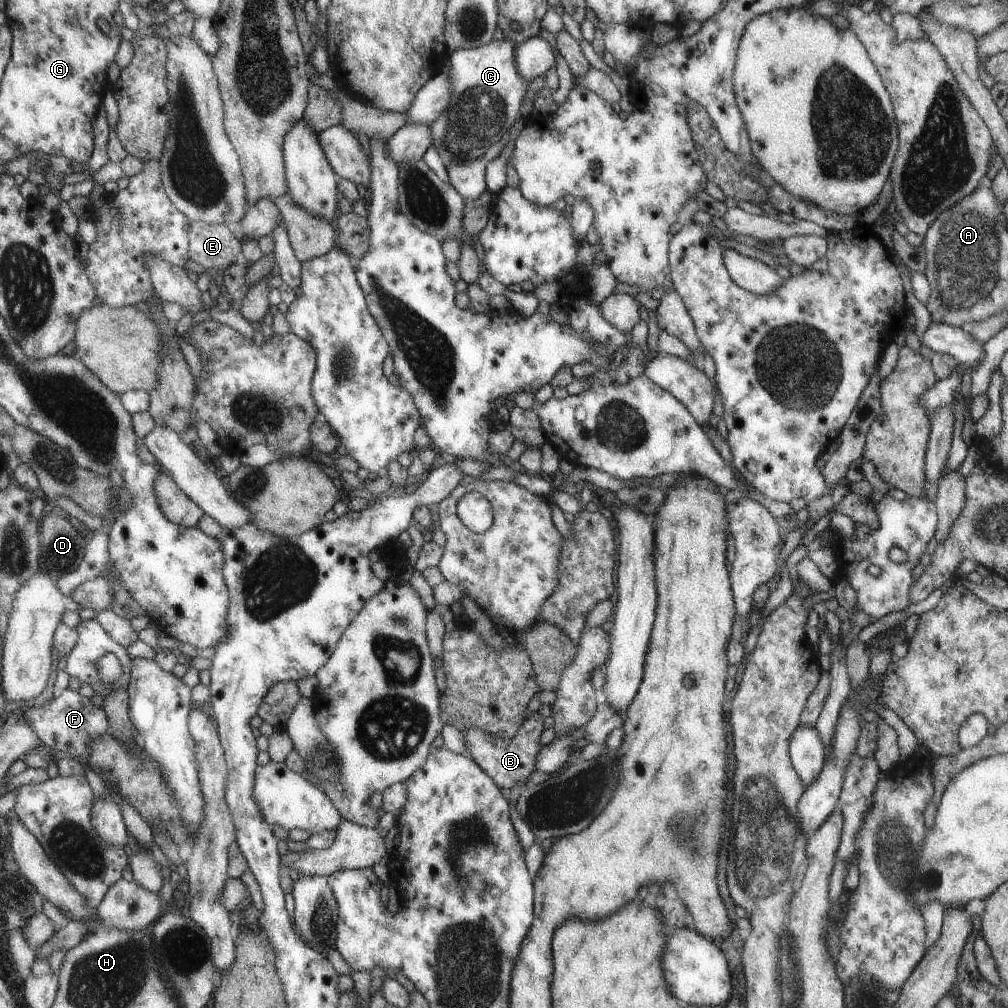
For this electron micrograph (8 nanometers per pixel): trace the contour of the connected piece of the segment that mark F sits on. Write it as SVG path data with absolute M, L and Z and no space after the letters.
M75 683L58 692L49 704L39 708L23 708L27 722L35 729L43 747L51 747L69 757L86 759L88 742L101 735L109 735L110 720L103 706L95 706L91 698L79 694Z

